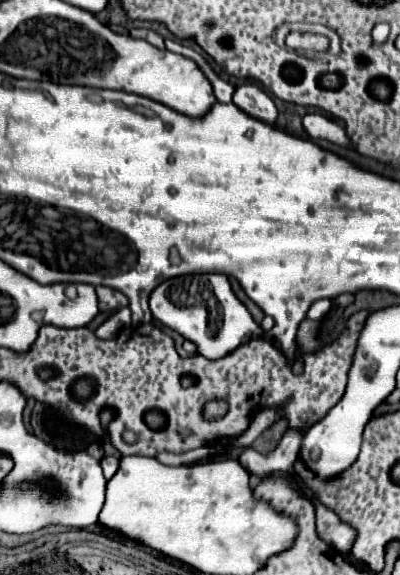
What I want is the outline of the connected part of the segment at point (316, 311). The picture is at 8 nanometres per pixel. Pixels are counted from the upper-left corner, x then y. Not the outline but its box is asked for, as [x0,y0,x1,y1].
[307,300,331,320]

